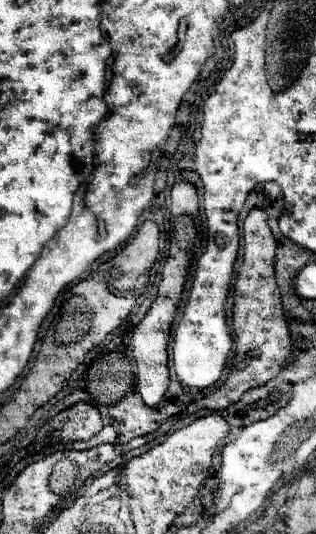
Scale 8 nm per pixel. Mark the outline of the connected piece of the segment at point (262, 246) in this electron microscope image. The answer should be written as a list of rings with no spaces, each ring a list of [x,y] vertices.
[[[253,208],[247,214],[243,222],[243,240],[245,240],[245,248],[243,248],[245,260],[239,270],[233,292],[233,330],[235,330],[235,350],[237,350],[239,370],[231,370],[225,384],[205,398],[205,406],[211,410],[225,410],[229,404],[237,402],[241,394],[245,394],[247,390],[255,386],[263,386],[265,382],[275,378],[291,352],[289,324],[283,314],[279,286],[275,282],[277,242],[267,224],[267,216],[261,208]]]

